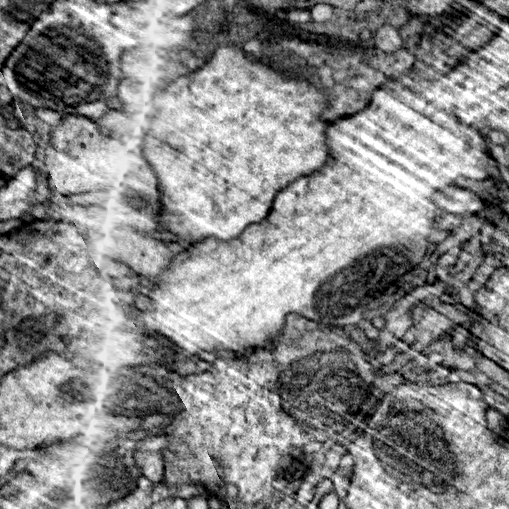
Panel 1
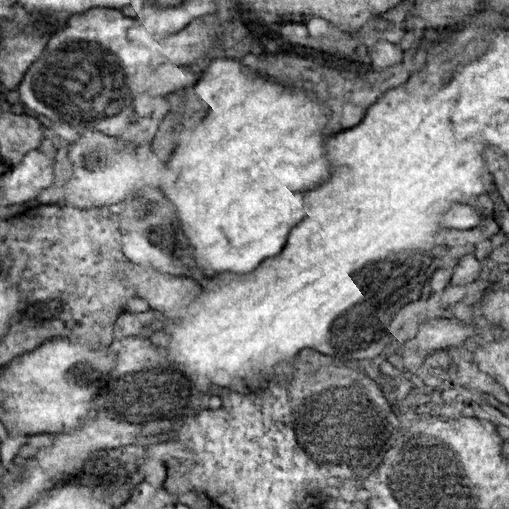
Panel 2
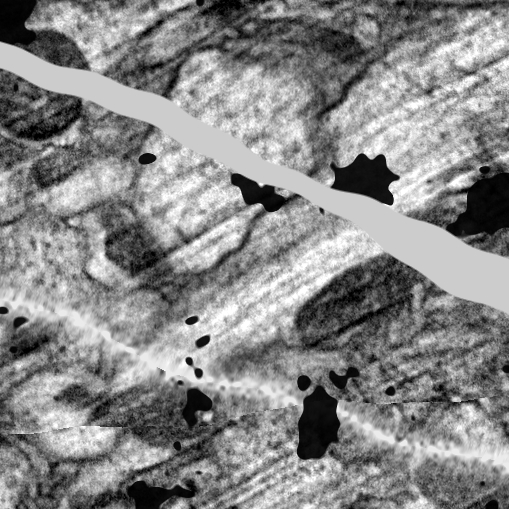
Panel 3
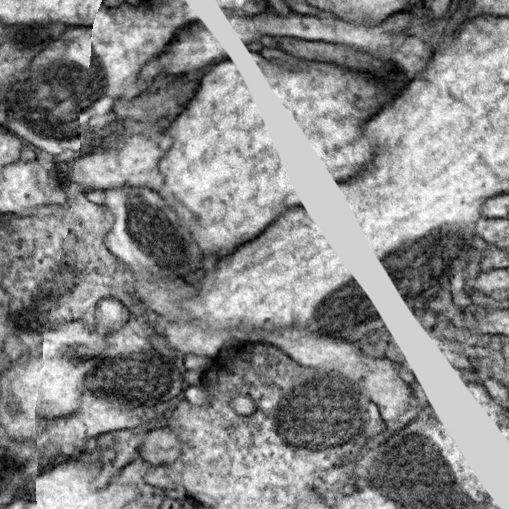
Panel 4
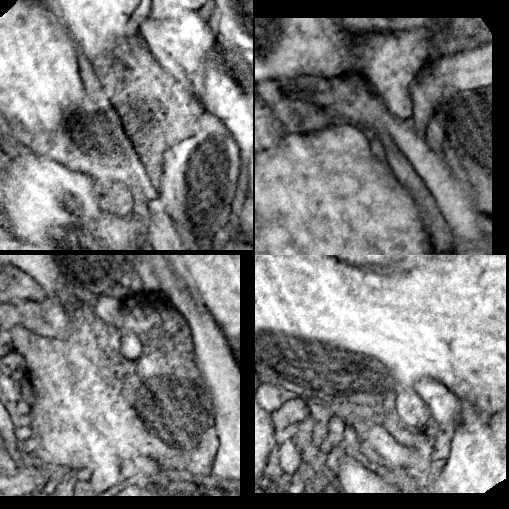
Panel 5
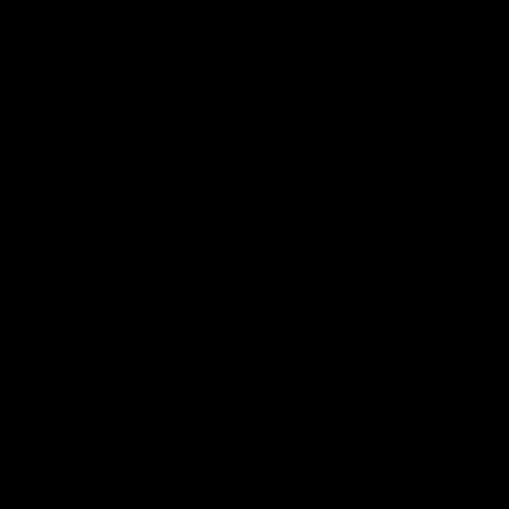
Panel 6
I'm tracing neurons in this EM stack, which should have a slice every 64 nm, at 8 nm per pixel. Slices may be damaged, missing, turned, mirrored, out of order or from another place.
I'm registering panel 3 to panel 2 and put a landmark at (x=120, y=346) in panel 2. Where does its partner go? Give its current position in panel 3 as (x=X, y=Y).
(x=108, y=369)

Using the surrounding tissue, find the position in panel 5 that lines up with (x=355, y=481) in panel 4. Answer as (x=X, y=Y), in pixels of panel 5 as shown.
(x=153, y=481)

